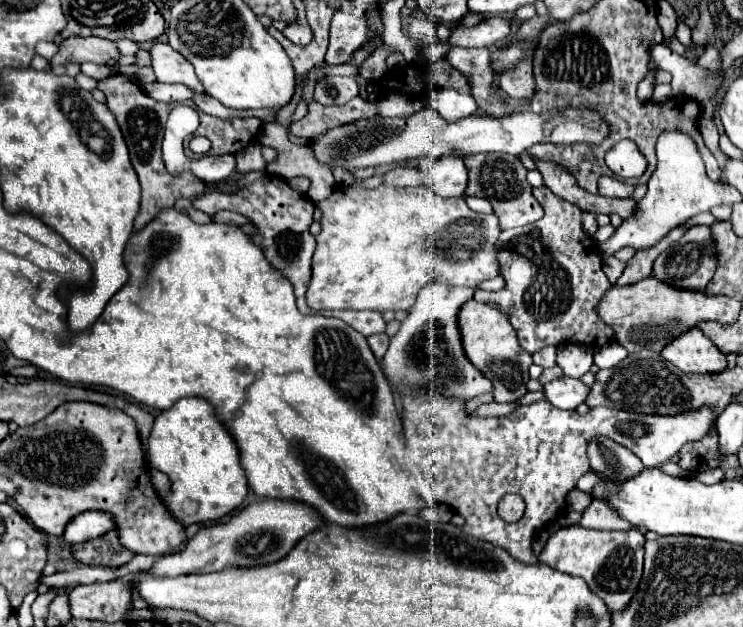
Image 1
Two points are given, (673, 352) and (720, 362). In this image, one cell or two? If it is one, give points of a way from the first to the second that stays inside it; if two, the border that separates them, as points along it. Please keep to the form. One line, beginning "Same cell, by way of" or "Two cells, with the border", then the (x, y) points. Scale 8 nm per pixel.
Same cell, by way of (685, 356)

